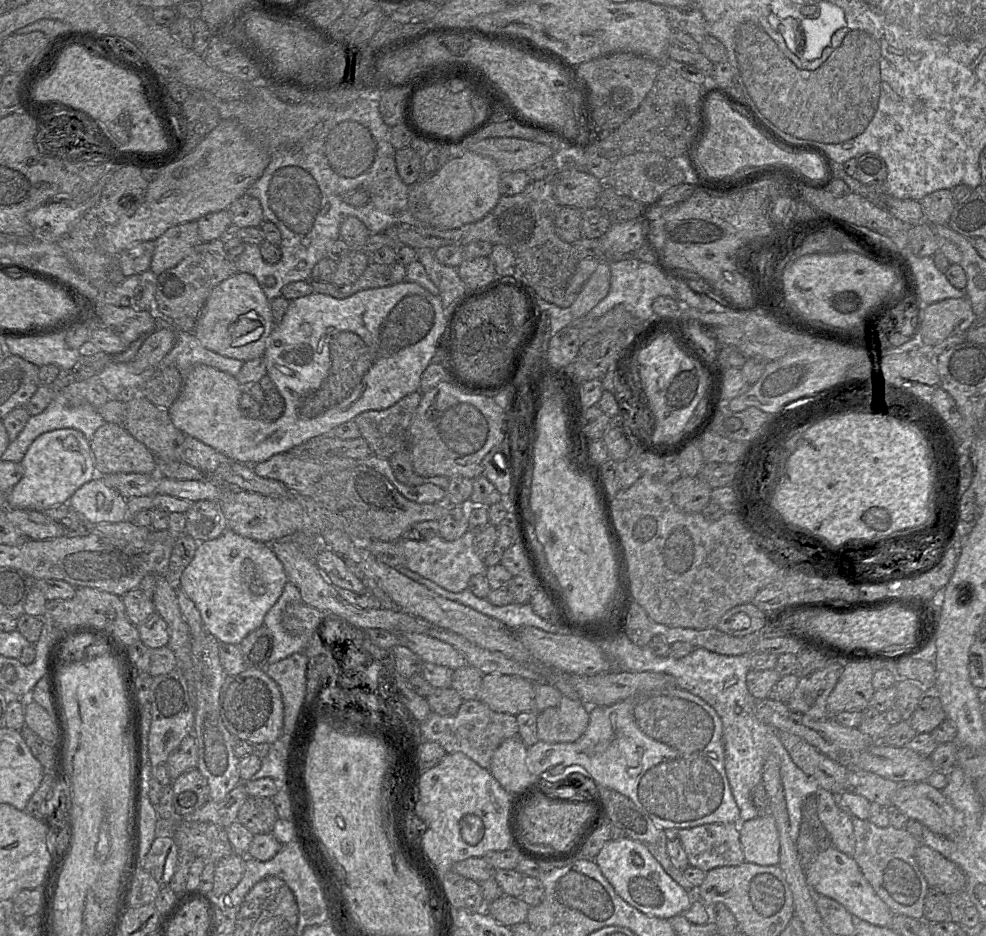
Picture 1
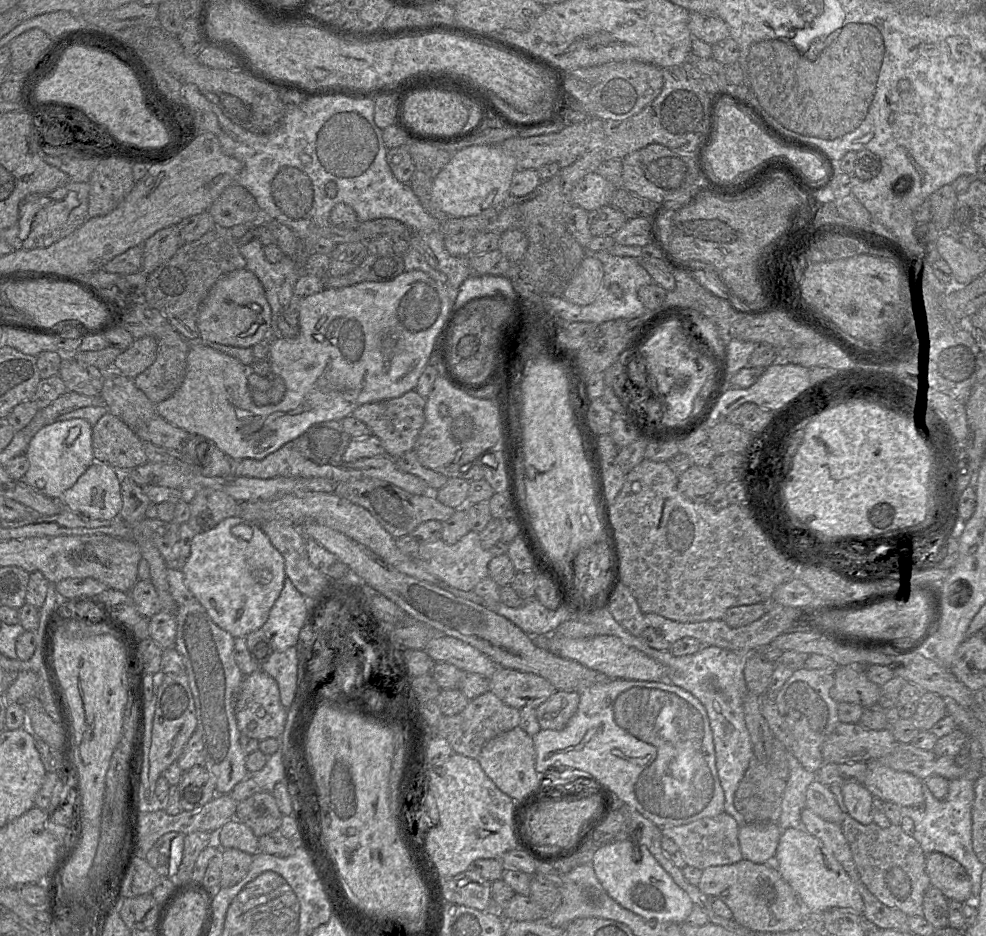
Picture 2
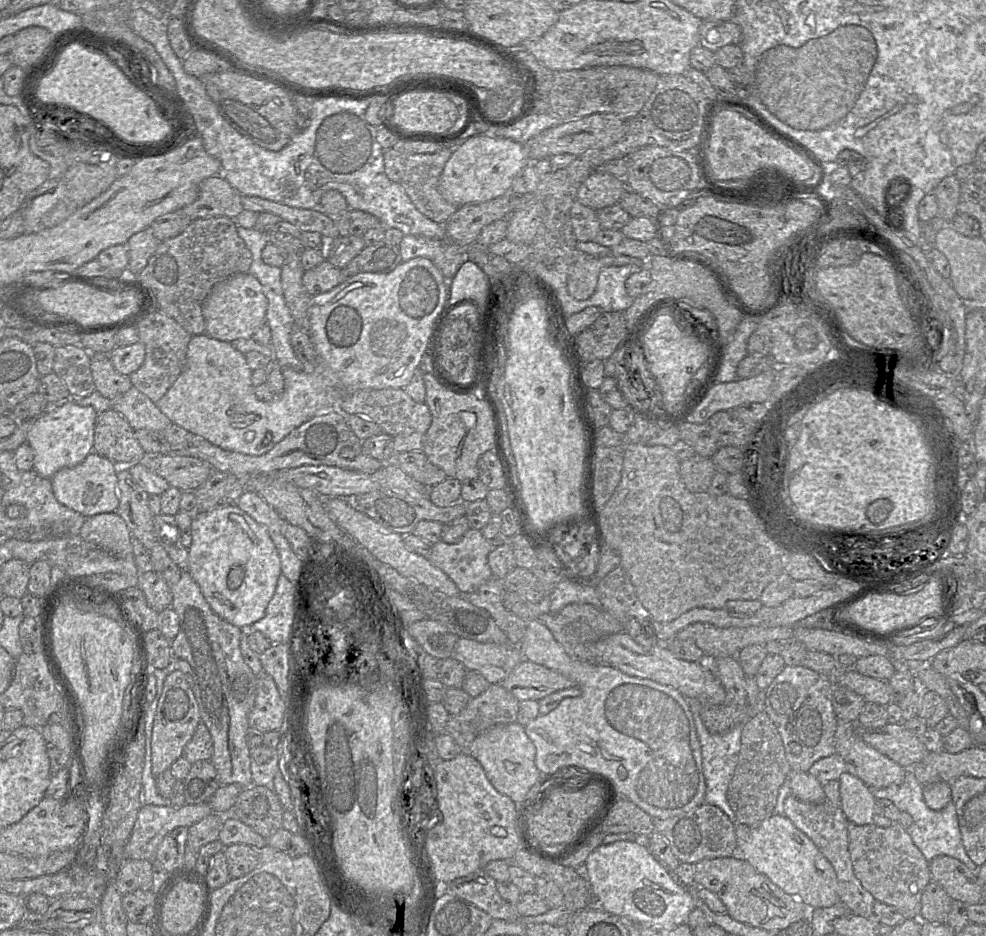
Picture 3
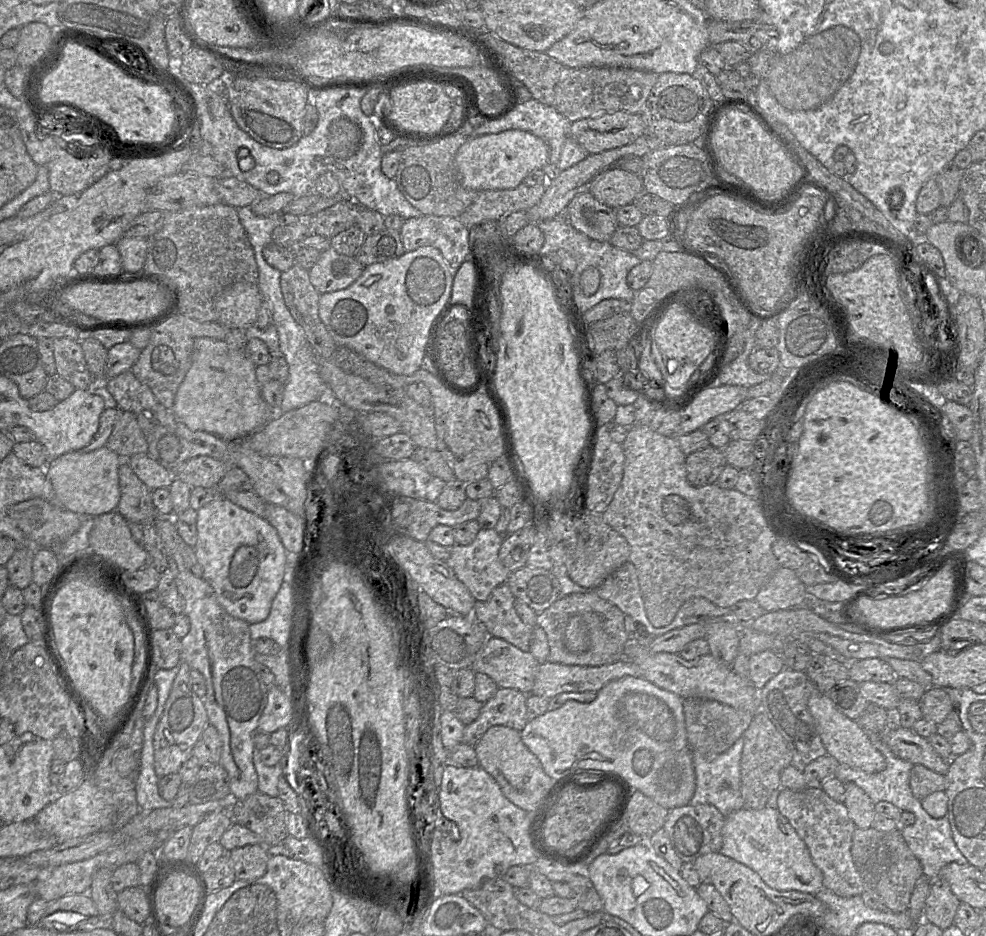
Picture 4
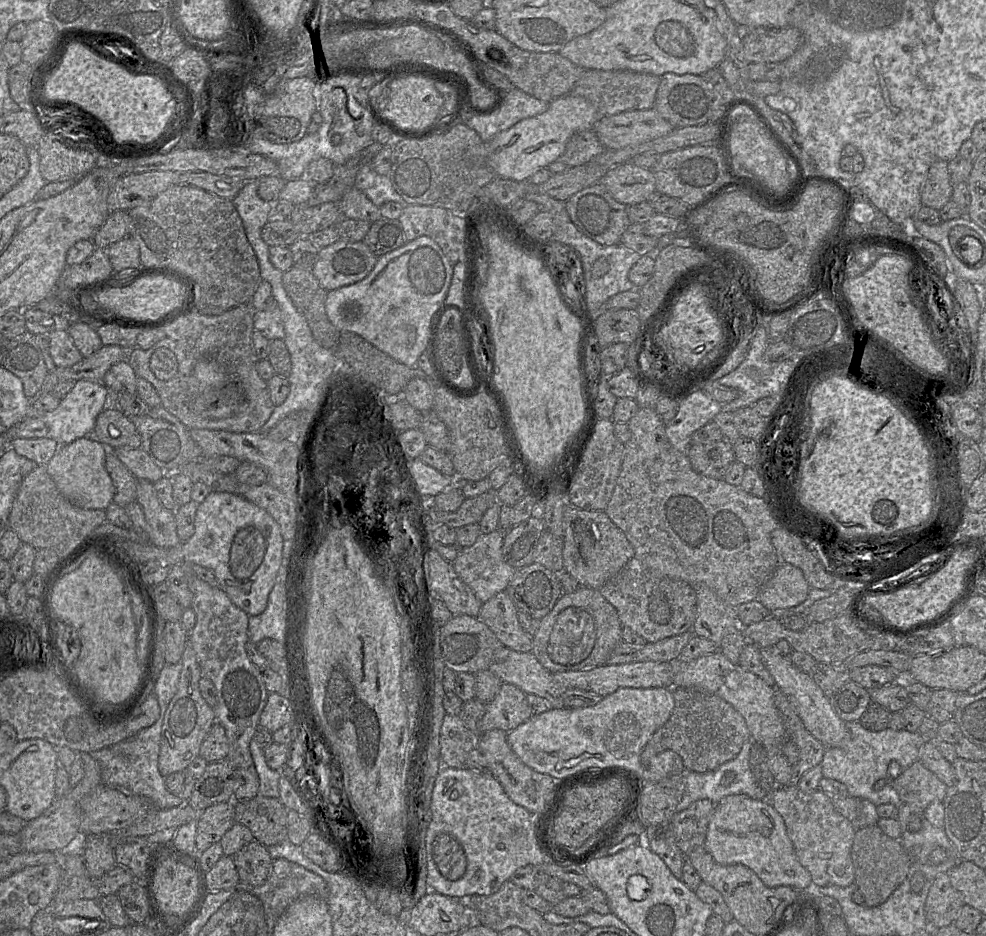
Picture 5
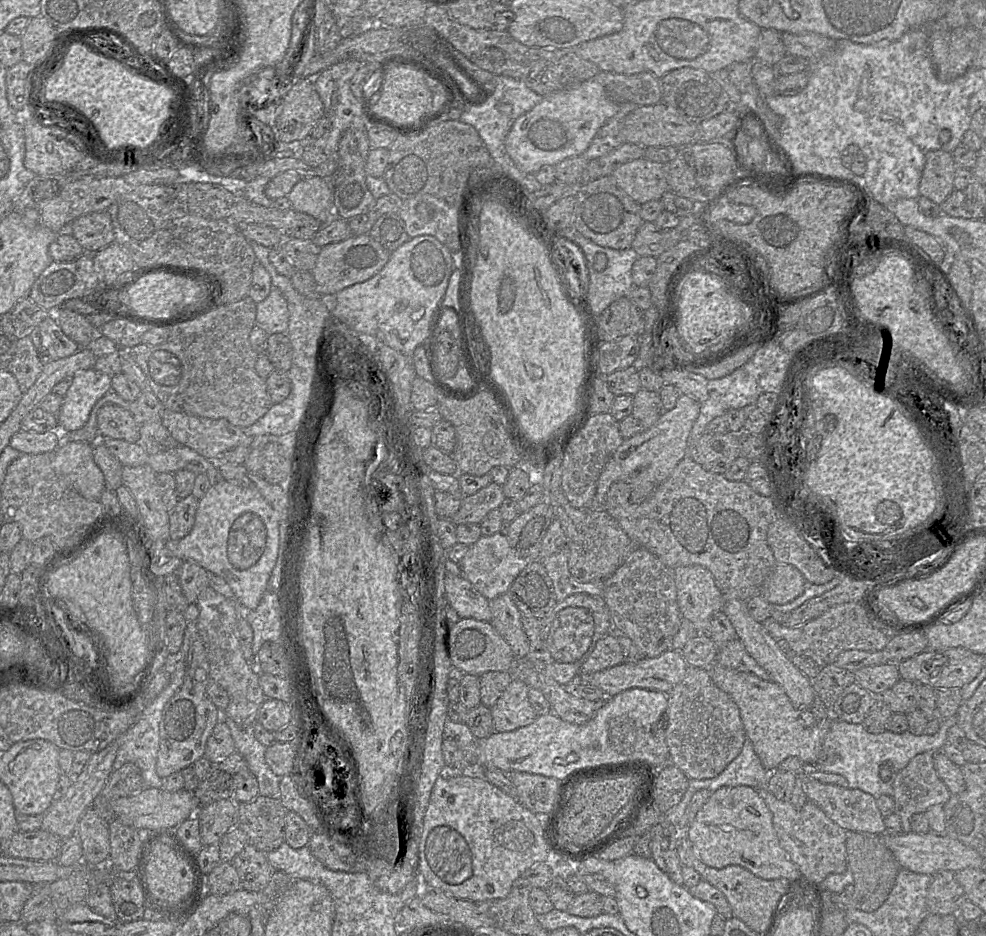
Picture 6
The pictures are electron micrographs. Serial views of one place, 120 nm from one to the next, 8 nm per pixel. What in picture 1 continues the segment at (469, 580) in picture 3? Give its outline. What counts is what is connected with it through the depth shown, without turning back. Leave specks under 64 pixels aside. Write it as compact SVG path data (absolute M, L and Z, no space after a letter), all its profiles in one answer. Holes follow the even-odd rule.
M466 531L461 537L453 541L444 540L436 535L431 538L412 540L402 537L400 543L404 558L405 567L431 581L450 592L461 592L468 588L469 580L472 576L485 573L486 566L473 549L475 535Z

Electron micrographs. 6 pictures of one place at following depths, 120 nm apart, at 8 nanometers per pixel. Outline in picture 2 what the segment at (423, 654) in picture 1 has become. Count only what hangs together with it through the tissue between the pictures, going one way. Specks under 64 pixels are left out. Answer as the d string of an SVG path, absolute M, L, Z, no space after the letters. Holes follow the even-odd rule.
M439 635L431 639L424 651L435 662L450 663L464 673L478 673L490 678L498 668L492 659L475 647L448 635Z

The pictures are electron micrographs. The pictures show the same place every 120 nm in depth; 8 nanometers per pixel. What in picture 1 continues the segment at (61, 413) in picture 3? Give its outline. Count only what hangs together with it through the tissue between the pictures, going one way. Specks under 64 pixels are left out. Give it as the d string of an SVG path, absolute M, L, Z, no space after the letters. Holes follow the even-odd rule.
M73 428L56 429L41 434L32 442L20 463L23 476L3 498L8 508L43 512L47 508L68 503L79 487L98 475L90 441L82 432Z

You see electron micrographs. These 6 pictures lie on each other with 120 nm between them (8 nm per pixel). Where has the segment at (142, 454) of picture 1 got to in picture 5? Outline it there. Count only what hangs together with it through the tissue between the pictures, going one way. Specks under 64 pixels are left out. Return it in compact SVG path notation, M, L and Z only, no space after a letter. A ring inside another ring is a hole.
M104 409L96 419L92 436L110 450L139 448L141 440L131 419L117 409Z

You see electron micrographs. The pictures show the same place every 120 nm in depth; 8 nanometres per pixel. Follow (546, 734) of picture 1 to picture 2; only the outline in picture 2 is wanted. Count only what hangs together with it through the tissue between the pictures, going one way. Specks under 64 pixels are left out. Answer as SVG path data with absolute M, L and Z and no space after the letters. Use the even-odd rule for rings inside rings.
M556 691L536 708L536 716L540 728L563 729L576 713L579 701L579 692Z

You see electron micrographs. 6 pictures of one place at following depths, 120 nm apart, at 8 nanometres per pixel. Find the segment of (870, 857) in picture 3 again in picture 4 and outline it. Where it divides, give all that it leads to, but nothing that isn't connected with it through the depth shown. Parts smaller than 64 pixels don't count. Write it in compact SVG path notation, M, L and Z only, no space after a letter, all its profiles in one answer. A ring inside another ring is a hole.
M873 827L856 828L852 836L851 855L865 888L875 890L889 910L893 912L908 910L911 894L917 880L923 875L923 869L899 829L884 832Z

